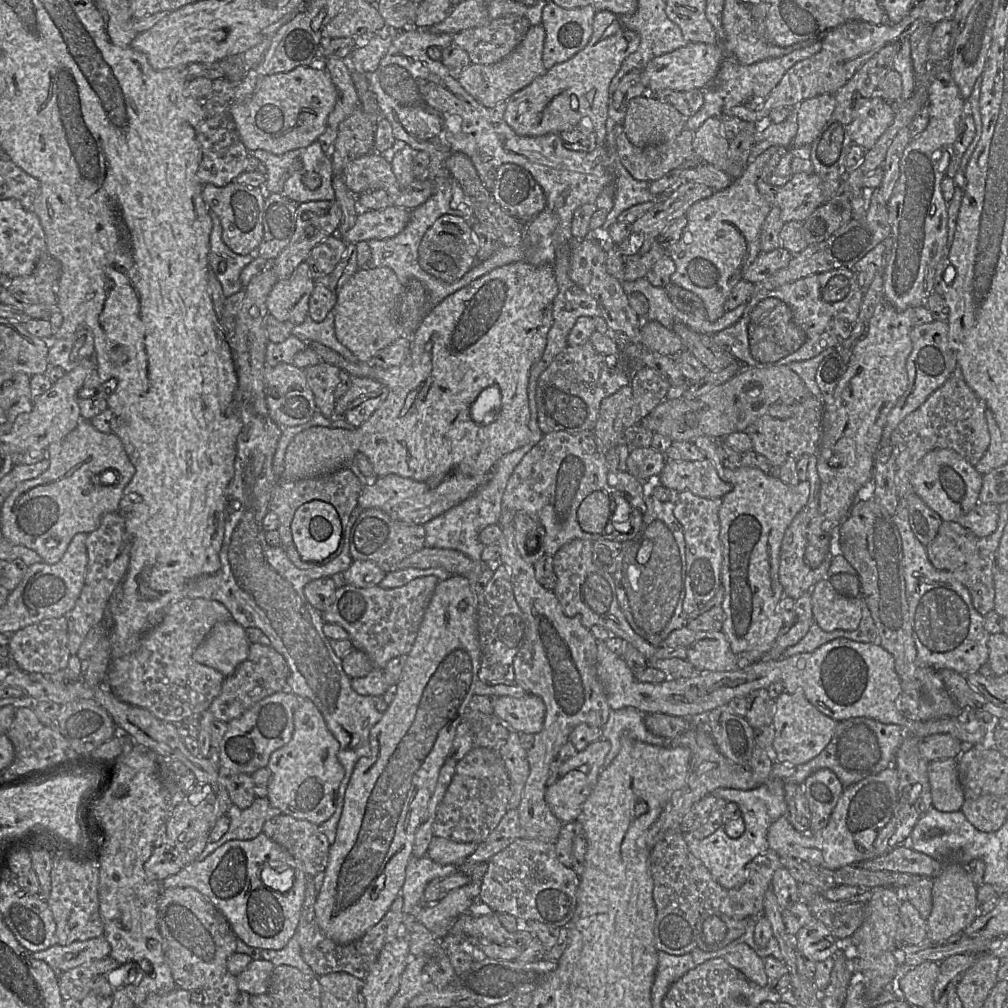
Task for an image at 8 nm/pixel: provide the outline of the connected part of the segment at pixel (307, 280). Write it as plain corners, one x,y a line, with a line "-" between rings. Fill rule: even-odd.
301,262
288,279
279,280
266,299
268,314
280,322
301,324
309,314
309,299
315,286
309,265

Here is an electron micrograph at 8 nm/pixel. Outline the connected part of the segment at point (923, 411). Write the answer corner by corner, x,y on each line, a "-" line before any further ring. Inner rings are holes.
957,365
946,382
897,425
890,435
890,445
896,458
895,485
900,500
914,493
911,484
913,470
932,450
952,449
973,467
979,462
990,443
986,408
985,402
967,385

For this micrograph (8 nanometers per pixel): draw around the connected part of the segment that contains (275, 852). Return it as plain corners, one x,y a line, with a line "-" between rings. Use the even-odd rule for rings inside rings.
263,832
251,840
230,840
202,861
193,861
161,882
163,889
194,888
225,917
236,937
247,946
281,950
297,932
305,900
307,875
295,858
-
264,867
293,871
293,885
286,893
266,886
261,880

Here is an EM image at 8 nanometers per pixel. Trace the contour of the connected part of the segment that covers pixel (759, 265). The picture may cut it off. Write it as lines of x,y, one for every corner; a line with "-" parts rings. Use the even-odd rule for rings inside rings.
779,247
767,253
759,253
743,274
743,279
751,282
760,282
776,271
786,267
793,254
783,247

